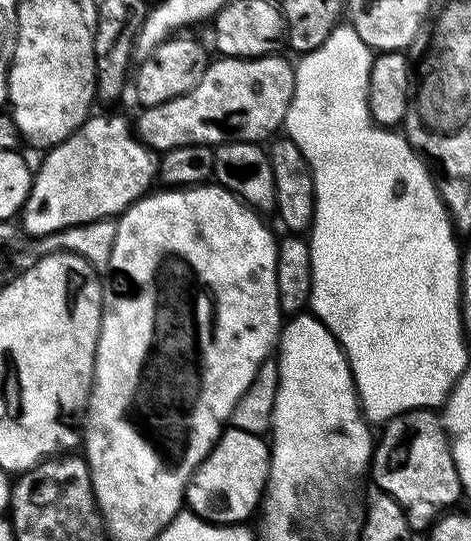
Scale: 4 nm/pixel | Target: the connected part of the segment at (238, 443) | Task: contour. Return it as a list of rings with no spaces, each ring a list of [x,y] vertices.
[[[227,428],[223,430],[223,432],[216,439],[214,446],[212,446],[207,455],[205,455],[204,458],[200,460],[198,466],[192,469],[188,477],[187,488],[185,491],[185,502],[189,507],[190,513],[198,514],[199,517],[206,518],[209,522],[217,522],[220,524],[243,524],[248,521],[246,518],[249,517],[250,514],[254,512],[254,510],[256,513],[256,511],[260,509],[263,500],[263,492],[267,488],[267,478],[259,478],[259,476],[257,476],[257,474],[259,474],[259,472],[257,472],[257,470],[259,470],[259,454],[257,454],[257,452],[253,452],[253,448],[251,448],[251,446],[245,442],[247,438],[252,437],[253,436],[247,436],[247,432],[238,428]]]

